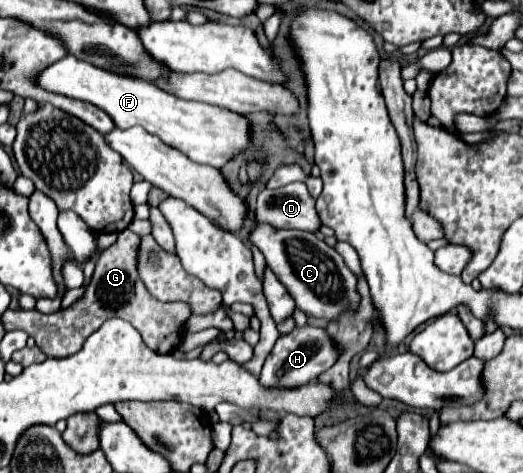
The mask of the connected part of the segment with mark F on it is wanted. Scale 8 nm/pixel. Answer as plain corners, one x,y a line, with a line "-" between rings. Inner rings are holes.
65,55
63,59
45,67
35,77
35,83
49,93
57,93
57,95
63,95
69,99
93,103
95,107
109,113
111,119
115,121
115,125
121,129
141,125
145,131
149,131
151,135
157,135
163,143
167,143
171,147
177,147
177,143
185,139
187,149
205,151
205,155
199,155
199,153
189,155
189,159
193,159
193,161
205,161
207,165
211,165
213,153
221,151
221,167
223,167
233,157
233,153
247,149
247,145
249,145
249,125
247,125
247,119
243,119
241,115
237,115
229,109
223,109
223,107
177,99
175,95
169,95
169,93
161,91
159,87
153,87
149,81
93,67
91,63
79,61
73,55
-
207,127
235,127
235,143
233,141
227,143
223,139
221,149
213,149
211,143
217,143
213,133
217,133
217,131
209,131

